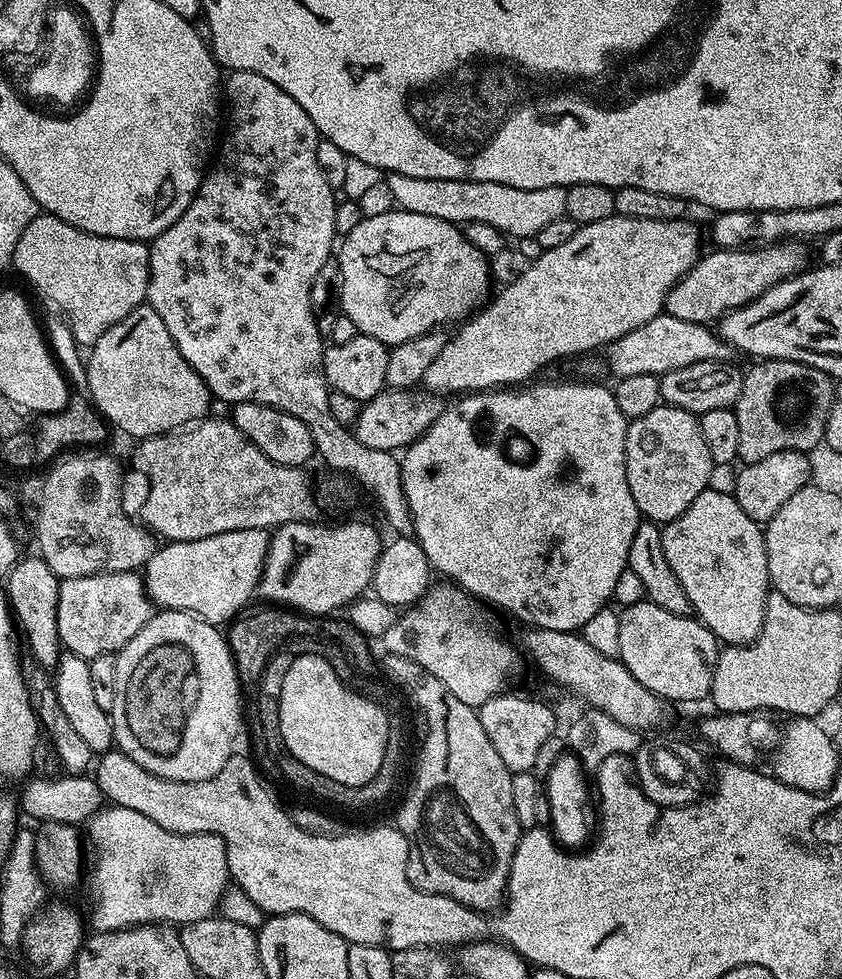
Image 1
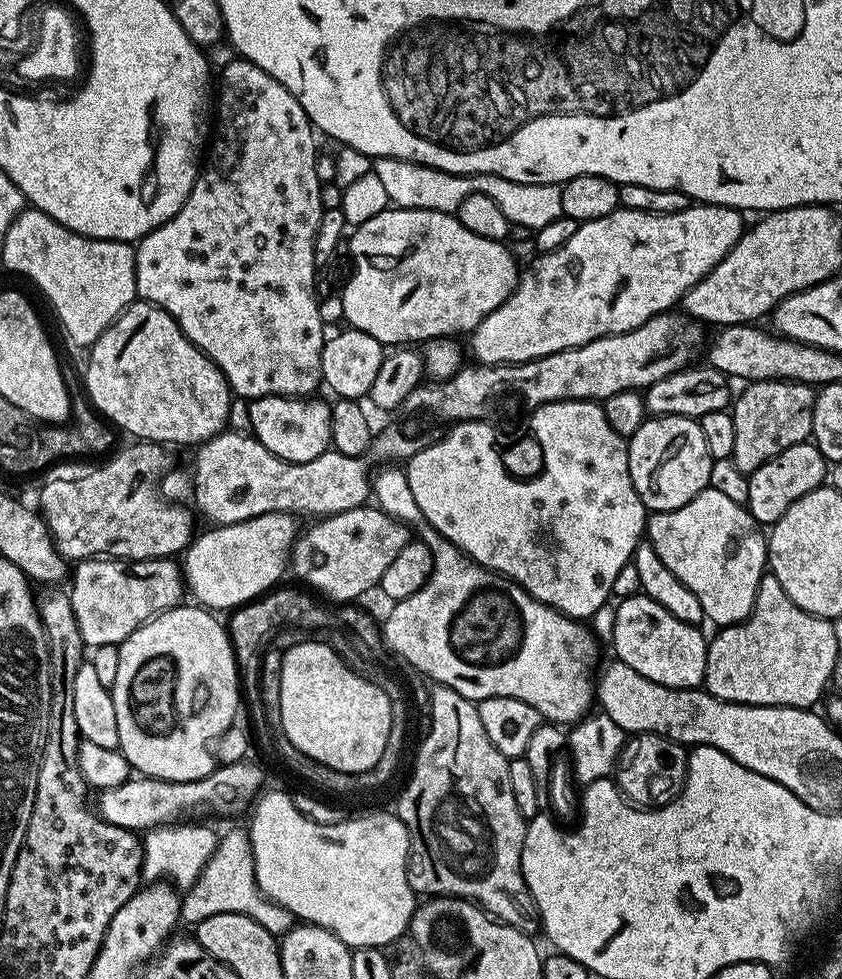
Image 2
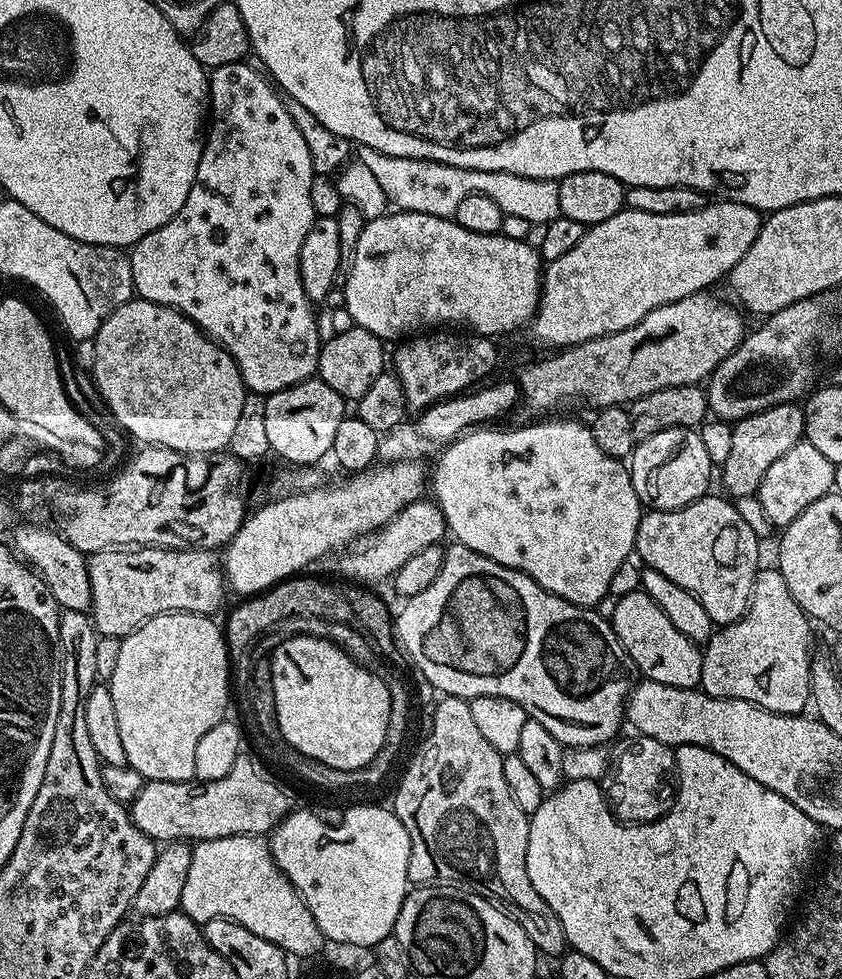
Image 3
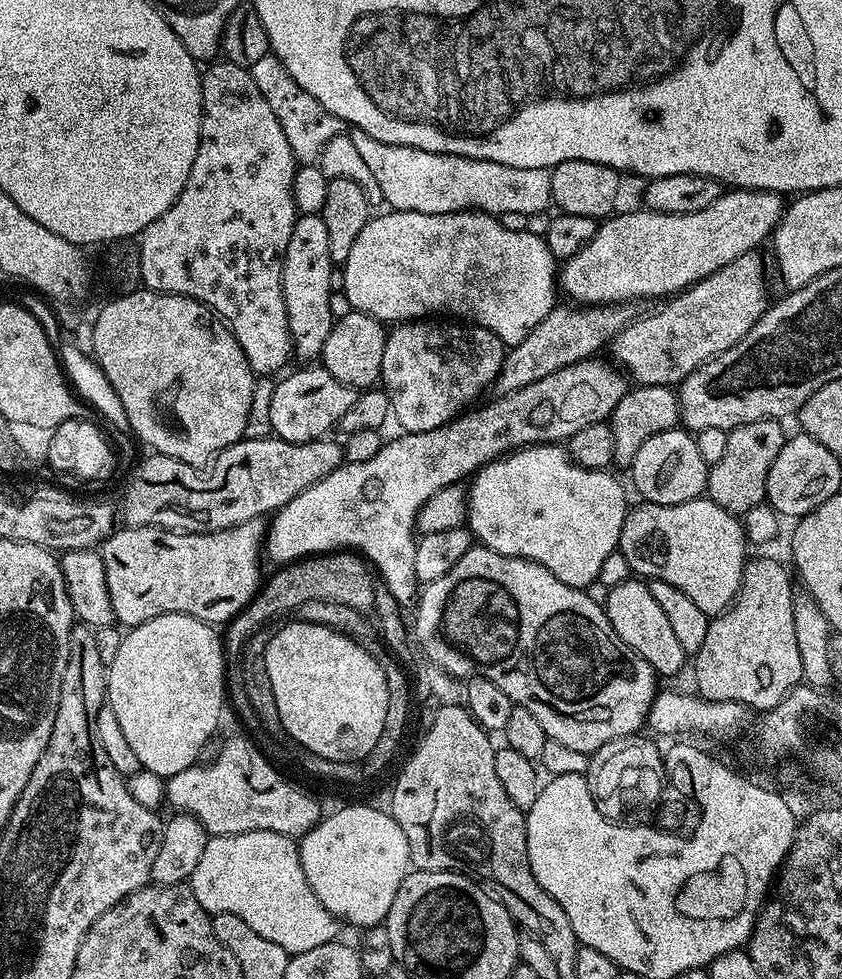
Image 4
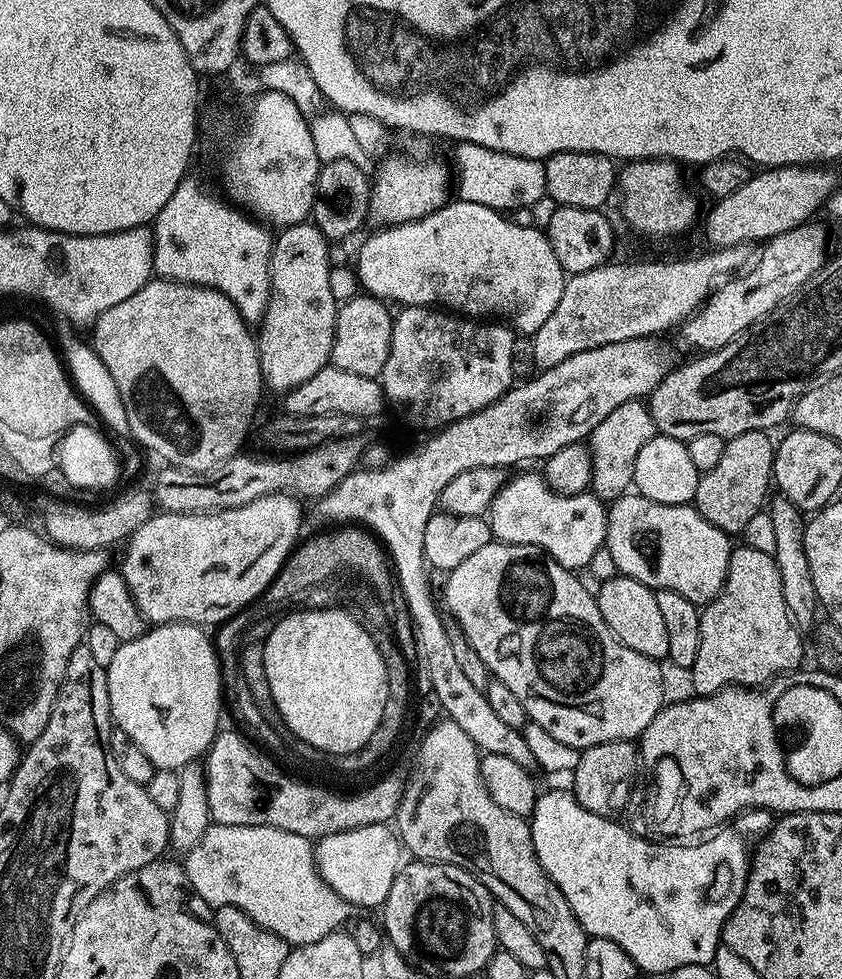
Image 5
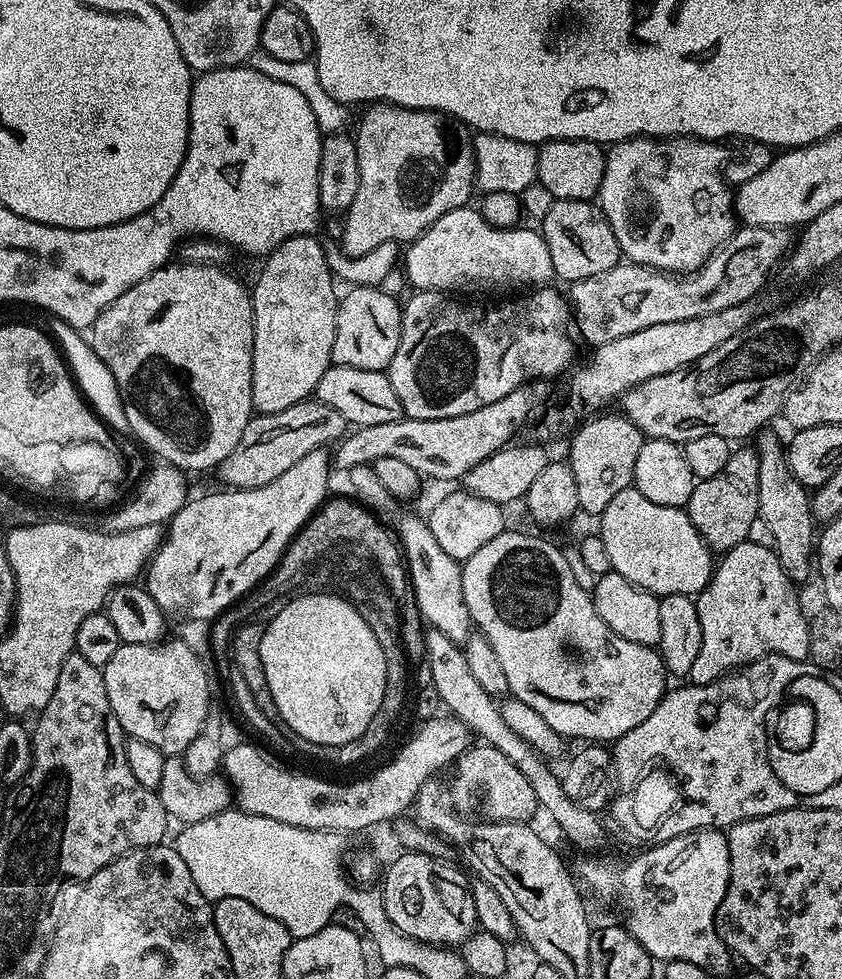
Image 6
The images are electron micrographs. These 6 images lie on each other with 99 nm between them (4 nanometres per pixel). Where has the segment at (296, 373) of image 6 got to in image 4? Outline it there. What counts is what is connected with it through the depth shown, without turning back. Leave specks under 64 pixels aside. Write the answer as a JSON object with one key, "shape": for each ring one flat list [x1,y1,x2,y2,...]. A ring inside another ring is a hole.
{"shape":[[318,214,297,215,290,242,286,242,286,250,280,262,282,294,297,361,315,361,324,349,324,343,332,329,334,319,329,305,332,294,329,275,332,267,334,265,330,258,330,237,326,234,326,222,322,222]]}

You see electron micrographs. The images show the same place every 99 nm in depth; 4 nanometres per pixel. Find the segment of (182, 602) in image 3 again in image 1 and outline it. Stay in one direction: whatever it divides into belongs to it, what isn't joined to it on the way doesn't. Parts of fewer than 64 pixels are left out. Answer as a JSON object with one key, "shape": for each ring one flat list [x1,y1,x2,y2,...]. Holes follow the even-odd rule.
{"shape":[[99,572,61,580,58,590,58,634,67,651,86,661,107,652,116,654,146,626,154,605,144,588,144,577,135,572]]}

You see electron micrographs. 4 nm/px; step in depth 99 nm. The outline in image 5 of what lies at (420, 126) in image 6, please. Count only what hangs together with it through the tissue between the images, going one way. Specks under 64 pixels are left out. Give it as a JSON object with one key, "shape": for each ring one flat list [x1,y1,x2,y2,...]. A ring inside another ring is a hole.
{"shape":[[387,156,379,161,380,169,377,170,376,176,374,172,370,180,372,193,368,220,371,223,376,223,376,226,391,226,405,224,411,220,421,220,426,214,436,212,449,203,449,165,447,168,436,160,411,160,408,156]]}

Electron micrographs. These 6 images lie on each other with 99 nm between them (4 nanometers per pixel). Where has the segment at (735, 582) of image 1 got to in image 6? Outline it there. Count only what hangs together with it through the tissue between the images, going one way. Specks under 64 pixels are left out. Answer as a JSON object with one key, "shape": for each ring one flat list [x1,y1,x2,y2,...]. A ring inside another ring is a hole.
{"shape":[[635,486,621,490,610,498,610,506,598,517,598,534,602,542,606,542,606,554,610,558,613,572,622,574,630,583,653,592,658,598,670,594,682,594,693,598,699,596,700,591,707,586,712,577,714,567,714,553,708,544,701,539,694,522,690,522,684,508,658,506,658,502,650,502,646,494,642,494]]}

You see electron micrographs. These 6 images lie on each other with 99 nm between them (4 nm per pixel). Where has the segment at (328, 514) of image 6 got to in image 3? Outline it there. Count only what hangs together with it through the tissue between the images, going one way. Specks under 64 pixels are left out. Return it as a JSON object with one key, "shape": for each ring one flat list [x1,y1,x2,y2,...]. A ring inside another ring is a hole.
{"shape":[[297,574,272,585,265,592,241,599,241,604,229,614,228,621,223,621,224,643,232,640,232,644,249,644,252,636,256,636,256,632,260,632,264,624,270,623,271,620,280,620,280,616,288,616,288,612,297,613,299,616,303,612,320,612,323,616,340,616,340,620,367,621,370,610,374,610,382,602,381,597,376,597,372,590,359,583,335,584,332,580,319,580,316,576,308,575]]}

